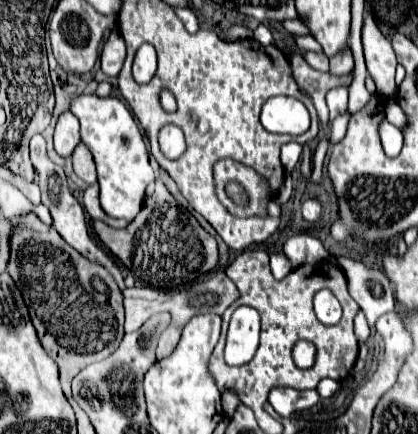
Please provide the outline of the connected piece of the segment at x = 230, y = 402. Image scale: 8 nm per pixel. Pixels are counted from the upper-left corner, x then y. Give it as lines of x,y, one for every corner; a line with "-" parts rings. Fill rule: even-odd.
225,391
221,397
223,397
223,411
225,411
225,415
227,415
227,417
233,417
233,413
237,411
237,407
241,405
237,393
233,393
233,391

